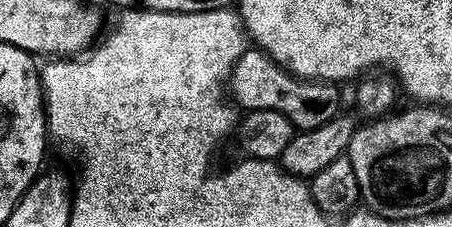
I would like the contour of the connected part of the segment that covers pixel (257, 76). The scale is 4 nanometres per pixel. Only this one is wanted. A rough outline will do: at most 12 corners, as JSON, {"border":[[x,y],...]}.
{"border":[[265,50],[236,60],[228,94],[239,107],[275,110],[295,131],[340,113],[339,87],[297,78]]}

